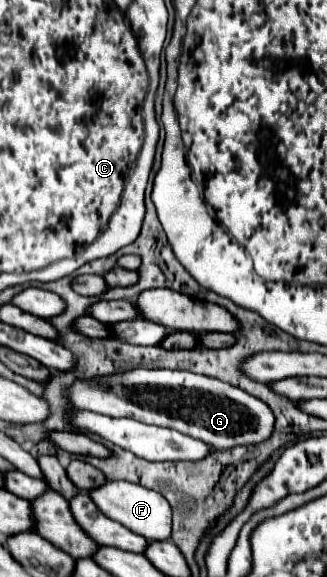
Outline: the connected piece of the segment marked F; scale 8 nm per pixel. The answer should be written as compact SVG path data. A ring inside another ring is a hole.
M113 480L113 482L101 484L99 488L87 490L85 494L89 494L89 498L97 504L97 508L105 516L109 516L111 520L117 520L119 524L123 524L131 532L141 534L149 542L167 540L171 536L171 506L155 490L149 490L145 486L139 486L139 484L125 482L125 480Z

